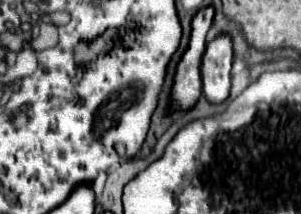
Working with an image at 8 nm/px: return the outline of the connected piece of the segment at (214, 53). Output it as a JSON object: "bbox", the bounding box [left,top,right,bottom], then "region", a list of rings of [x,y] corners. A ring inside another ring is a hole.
{"bbox":[201,33,233,103],"region":[[[219,33],[203,55],[201,81],[203,95],[211,103],[223,103],[229,97],[231,87],[231,63],[233,63],[233,45],[227,33]]]}

